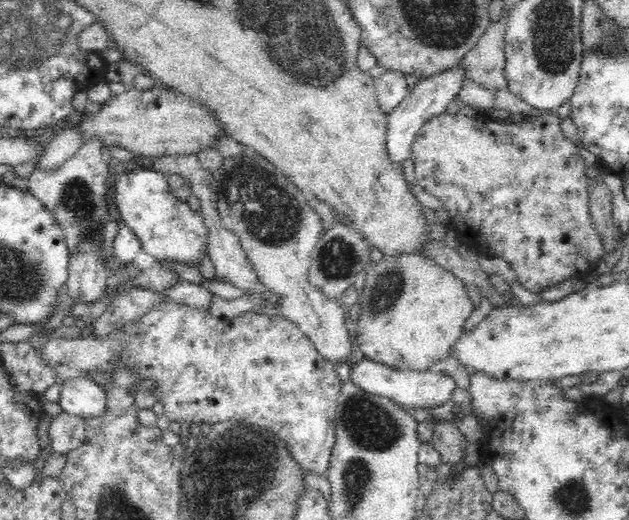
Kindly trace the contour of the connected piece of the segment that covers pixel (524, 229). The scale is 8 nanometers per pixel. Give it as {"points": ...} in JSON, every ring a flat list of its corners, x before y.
{"points":[[542,110,540,116,534,118,523,117,520,122,515,123,497,123,497,120,490,119,487,123,483,123,483,127,479,129,479,121,475,119,475,116,467,117,467,115,461,115,459,112,451,114,443,111,443,113,433,115,433,117,424,122,412,145,414,179,427,193,431,193,431,195,437,197,443,204,445,212,448,212,451,220,457,223,457,231,455,231,457,237,465,245,469,245,471,249,475,249,477,253,491,255,496,260,503,259,503,261,507,261,511,269,517,274,517,281,525,289,536,294,558,285,571,277,575,277,577,273,589,271,591,267,596,266,597,260,601,259,603,253,605,253,603,241,594,229,592,221,590,199,591,179,587,177,587,164,585,164,585,159,577,151,575,144,563,134,559,119,556,112]]}

